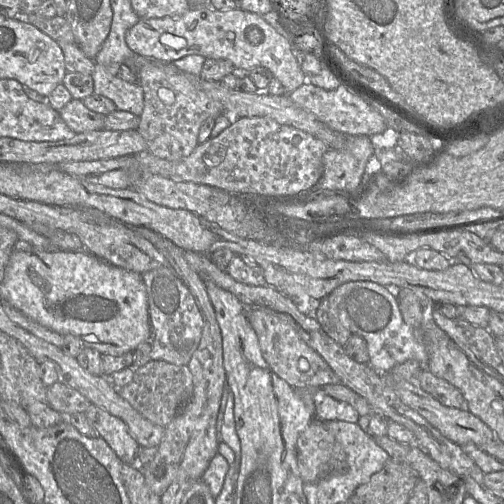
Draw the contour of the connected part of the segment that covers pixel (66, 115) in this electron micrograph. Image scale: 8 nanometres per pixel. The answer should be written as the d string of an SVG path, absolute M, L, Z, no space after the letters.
M73 98L59 113L77 134L104 129L106 115L88 109L82 100Z

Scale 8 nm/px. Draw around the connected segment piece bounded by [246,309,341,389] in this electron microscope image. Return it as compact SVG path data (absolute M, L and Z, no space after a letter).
M247 309L246 317L258 337L263 358L272 371L294 389L341 383L325 360L300 338L285 318L263 309Z

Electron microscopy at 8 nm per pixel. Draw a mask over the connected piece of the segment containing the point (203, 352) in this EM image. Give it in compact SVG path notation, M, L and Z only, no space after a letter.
M172 242L163 256L195 298L204 318L204 326L200 343L187 365L193 376L193 395L179 414L165 427L163 438L153 460L141 468L147 486L160 497L174 481L201 480L211 460L218 454L220 438L216 430L216 421L226 385L222 335L205 283L186 262L183 250Z

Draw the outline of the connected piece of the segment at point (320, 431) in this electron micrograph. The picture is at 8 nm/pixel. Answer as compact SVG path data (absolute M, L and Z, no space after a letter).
M313 418L299 435L296 448L298 471L304 484L348 472L346 453L324 421Z

